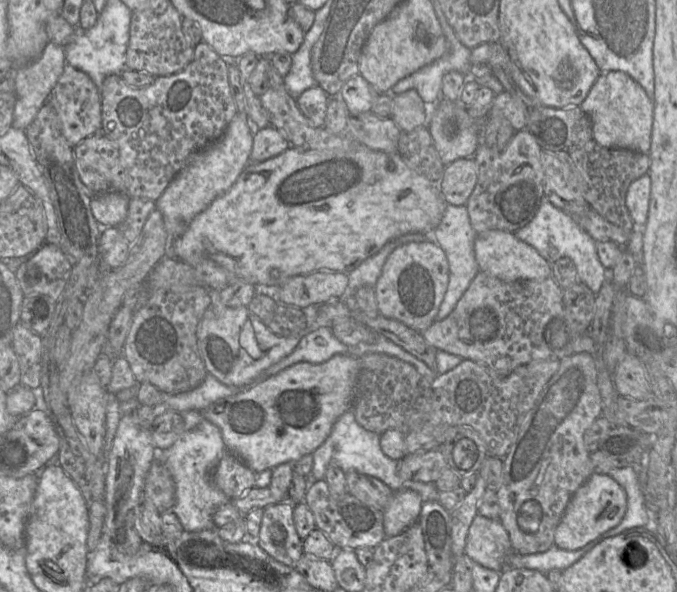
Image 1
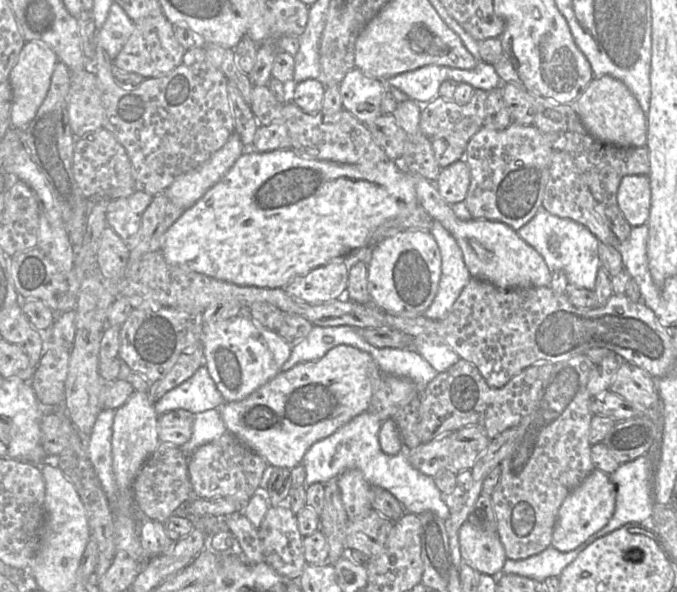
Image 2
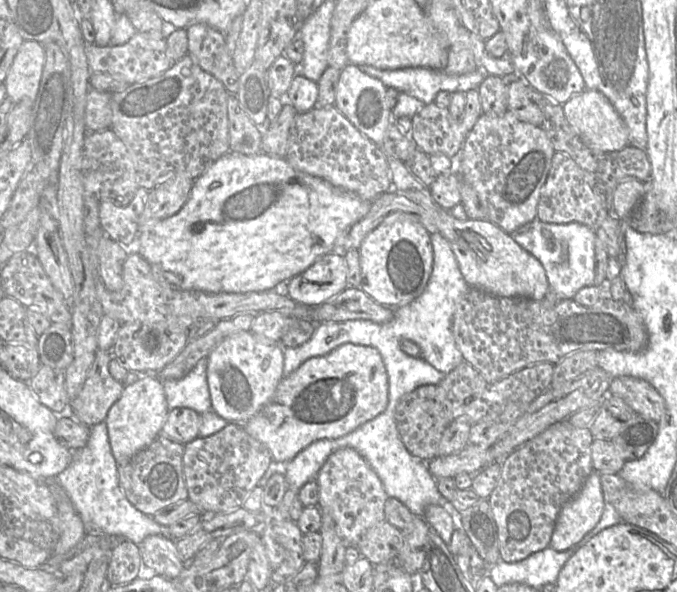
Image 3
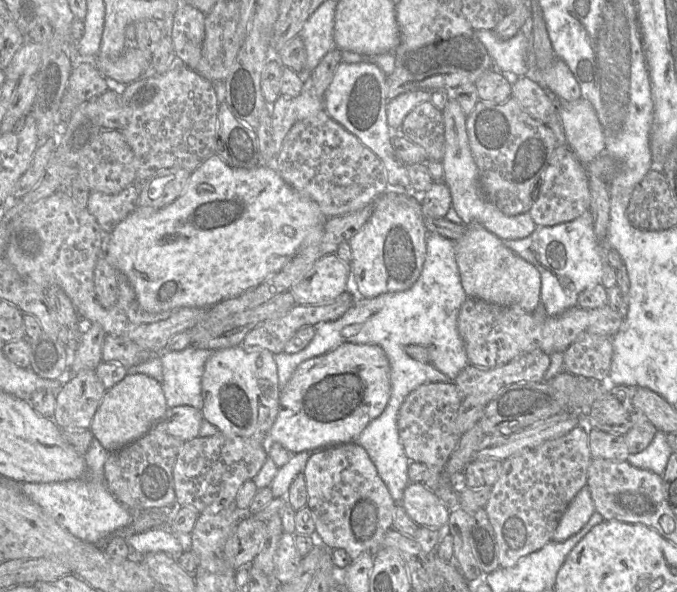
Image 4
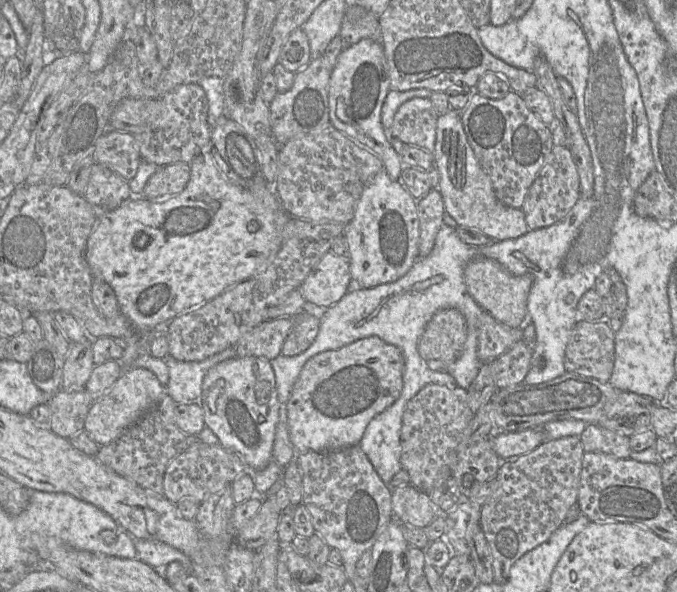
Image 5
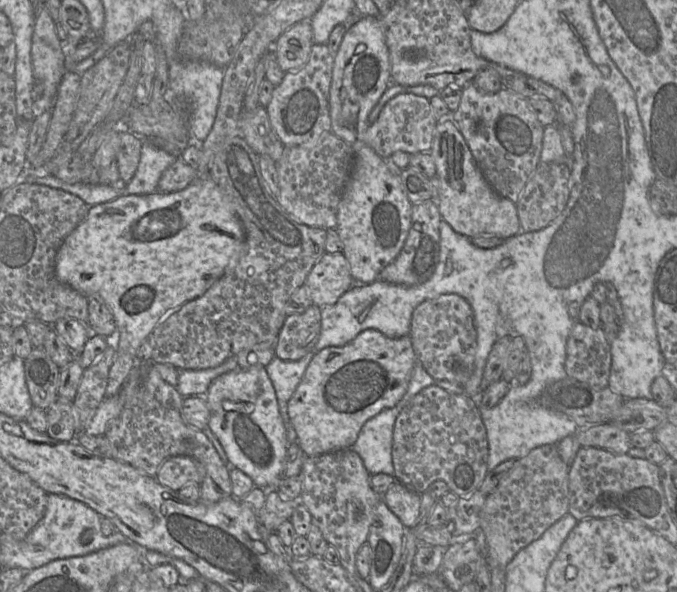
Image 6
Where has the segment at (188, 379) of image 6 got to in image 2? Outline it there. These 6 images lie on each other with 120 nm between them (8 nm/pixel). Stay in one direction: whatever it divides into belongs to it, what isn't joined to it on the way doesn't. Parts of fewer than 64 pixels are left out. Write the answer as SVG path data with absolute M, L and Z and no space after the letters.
M202 365L192 377L168 391L155 403L158 415L183 409L198 414L210 409L219 409L225 400L211 378L207 367Z

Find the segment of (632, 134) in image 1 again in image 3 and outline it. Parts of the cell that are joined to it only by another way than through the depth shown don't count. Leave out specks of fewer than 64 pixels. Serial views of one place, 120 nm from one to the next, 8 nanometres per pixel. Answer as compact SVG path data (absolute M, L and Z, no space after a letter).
M585 89L565 102L564 115L581 141L595 151L612 152L629 146L629 130L610 101L599 91Z

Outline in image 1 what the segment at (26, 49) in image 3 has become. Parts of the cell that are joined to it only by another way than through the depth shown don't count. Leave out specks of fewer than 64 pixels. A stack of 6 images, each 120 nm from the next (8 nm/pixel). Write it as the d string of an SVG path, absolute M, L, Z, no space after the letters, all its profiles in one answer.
M50 41L37 59L14 70L16 103L12 127L23 130L29 127L51 95L66 64L65 46Z

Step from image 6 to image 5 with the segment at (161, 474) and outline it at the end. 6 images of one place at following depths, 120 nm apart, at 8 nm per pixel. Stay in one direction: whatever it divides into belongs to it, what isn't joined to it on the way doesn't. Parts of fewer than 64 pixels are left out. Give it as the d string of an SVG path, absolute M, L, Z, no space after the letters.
M200 440L168 464L163 479L163 495L174 504L184 497L193 497L198 502L203 502L221 488L231 485L243 474L249 474L254 478L254 470L239 454L221 444L210 445Z

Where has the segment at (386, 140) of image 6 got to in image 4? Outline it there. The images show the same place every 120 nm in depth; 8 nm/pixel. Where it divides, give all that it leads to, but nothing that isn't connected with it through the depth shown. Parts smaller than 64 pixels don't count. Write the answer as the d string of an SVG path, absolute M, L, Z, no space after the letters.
M430 100L417 105L406 115L400 131L424 148L429 160L442 160L445 152L443 113Z

